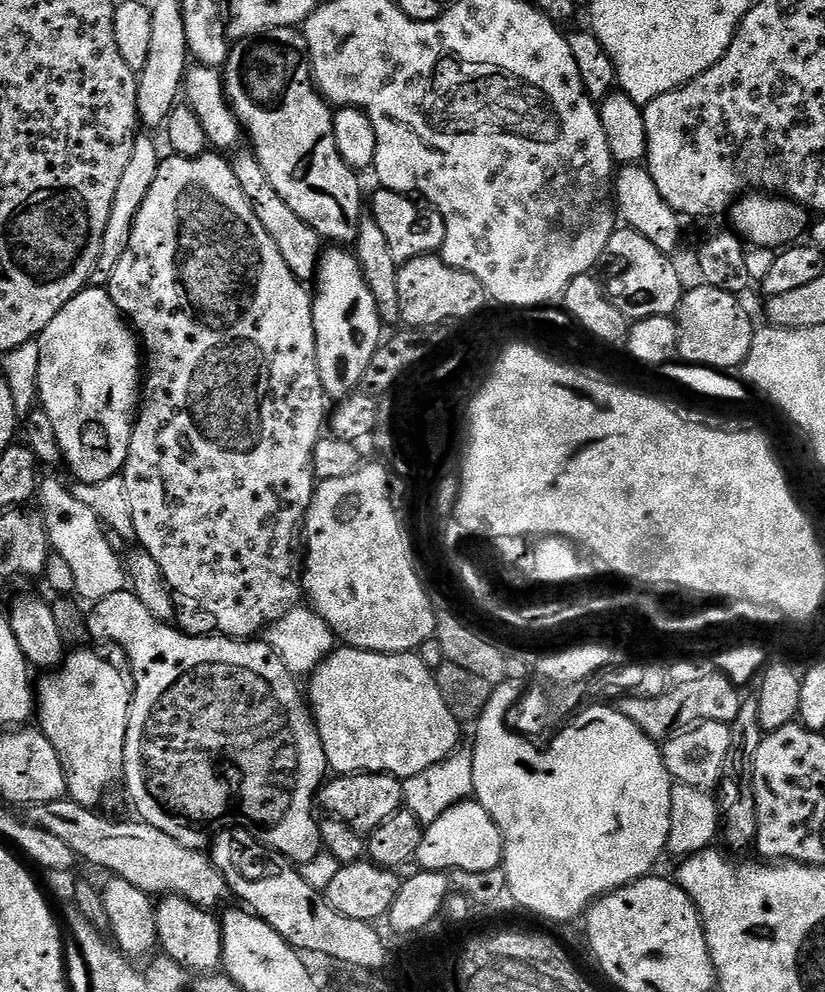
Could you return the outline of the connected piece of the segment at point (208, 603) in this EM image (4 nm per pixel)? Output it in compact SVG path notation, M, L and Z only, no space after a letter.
M172 154L169 160L168 157L161 159L158 174L154 174L154 186L150 186L150 194L146 194L142 210L138 210L138 218L130 234L130 246L126 254L122 254L118 266L114 266L114 274L110 274L110 282L106 287L110 298L114 298L114 306L118 306L121 316L138 333L146 357L142 399L132 426L130 450L122 473L130 498L136 540L139 547L148 551L158 562L166 582L179 597L175 619L183 631L190 636L219 634L229 638L256 638L302 600L302 525L318 483L312 474L312 455L314 446L326 428L326 397L318 374L314 314L309 289L307 292L302 281L290 274L290 266L286 266L282 254L278 254L274 238L266 234L246 194L242 194L242 186L238 186L238 178L234 178L231 163L220 156L223 155Z

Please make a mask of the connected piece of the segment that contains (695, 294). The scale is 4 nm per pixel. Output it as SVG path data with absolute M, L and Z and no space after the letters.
M706 283L685 291L674 317L678 326L676 351L685 365L697 365L711 370L739 369L743 365L744 359L750 354L757 329L752 328L752 320L740 301L739 295L715 289Z

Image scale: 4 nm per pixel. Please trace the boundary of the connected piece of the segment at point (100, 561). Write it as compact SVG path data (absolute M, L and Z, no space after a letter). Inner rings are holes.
M41 479L38 484L39 500L39 511L44 517L44 525L48 531L48 543L71 567L75 595L81 601L95 602L110 598L110 594L125 591L125 561L121 553L116 553L115 546L108 541L109 533L94 514L94 510L90 510L86 502L78 502L78 498L74 498L66 484L64 488L60 480Z

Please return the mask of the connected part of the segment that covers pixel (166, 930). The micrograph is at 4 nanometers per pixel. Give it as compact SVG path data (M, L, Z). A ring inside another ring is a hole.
M165 896L156 904L158 944L163 955L193 973L215 972L224 958L224 930L211 911L191 904L181 896Z

